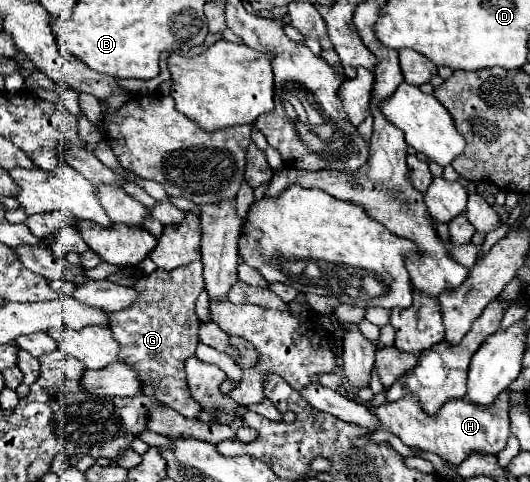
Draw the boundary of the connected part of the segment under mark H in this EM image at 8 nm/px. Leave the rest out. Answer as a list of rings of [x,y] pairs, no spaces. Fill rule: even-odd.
[[[501,392],[491,406],[477,406],[471,404],[467,398],[449,400],[441,406],[441,410],[435,416],[423,414],[419,408],[419,402],[415,396],[405,396],[397,402],[385,402],[377,408],[369,408],[379,416],[379,422],[383,424],[385,432],[391,432],[403,440],[407,446],[417,446],[429,452],[435,452],[445,462],[461,464],[465,456],[479,452],[479,454],[499,454],[511,432],[509,432],[509,394]]]

